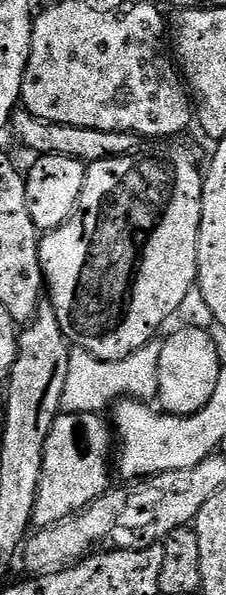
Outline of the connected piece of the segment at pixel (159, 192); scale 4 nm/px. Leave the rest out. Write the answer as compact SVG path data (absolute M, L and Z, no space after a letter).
M134 152L127 157L112 157L92 162L85 170L83 191L75 203L75 211L59 226L48 230L41 237L41 275L47 299L55 307L59 327L63 335L76 348L86 349L104 361L118 361L143 347L158 336L157 332L165 325L165 320L184 303L189 292L194 292L197 283L197 240L201 222L201 182L202 170L185 153L141 153Z

